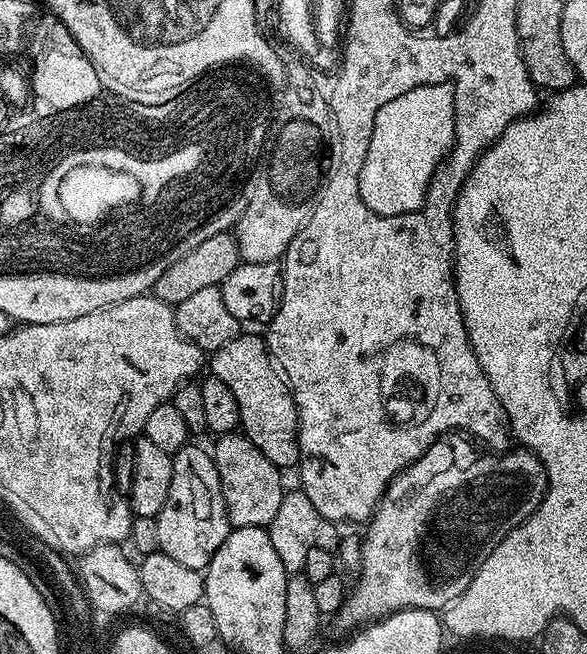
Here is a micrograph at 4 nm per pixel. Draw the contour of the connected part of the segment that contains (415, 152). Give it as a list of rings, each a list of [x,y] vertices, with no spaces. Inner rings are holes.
[[[451,83],[418,86],[414,90],[406,90],[406,94],[398,94],[398,98],[390,98],[390,102],[386,102],[386,106],[382,106],[374,118],[374,134],[370,134],[370,150],[366,150],[366,158],[362,162],[358,178],[358,194],[362,202],[366,202],[369,210],[379,216],[419,212],[428,196],[428,183],[434,179],[438,169],[445,163],[446,157],[453,151],[455,142],[456,90]]]

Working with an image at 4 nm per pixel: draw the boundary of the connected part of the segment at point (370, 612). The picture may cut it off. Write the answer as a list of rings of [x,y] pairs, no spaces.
[[[446,432],[409,468],[403,468],[389,482],[365,527],[368,529],[360,544],[360,577],[353,588],[351,585],[344,604],[334,614],[334,620],[344,634],[407,608],[447,608],[460,597],[462,590],[470,586],[478,566],[486,562],[490,550],[494,550],[512,528],[538,510],[548,489],[548,475],[543,462],[527,450],[484,454],[488,456],[480,456],[479,451],[481,449],[467,435]]]

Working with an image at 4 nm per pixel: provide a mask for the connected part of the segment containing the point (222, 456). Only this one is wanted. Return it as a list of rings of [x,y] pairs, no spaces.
[[[237,430],[228,432],[225,436],[216,436],[214,442],[216,445],[211,445],[210,451],[214,466],[218,470],[218,482],[222,486],[222,498],[224,508],[228,512],[229,525],[232,528],[245,528],[246,526],[267,528],[274,514],[278,514],[278,506],[282,506],[282,498],[286,491],[286,485],[280,481],[281,469],[276,468],[274,462],[270,462],[266,454],[262,454],[262,450],[258,450],[258,446],[254,446],[254,442],[250,442],[250,438],[244,435],[243,431]]]

